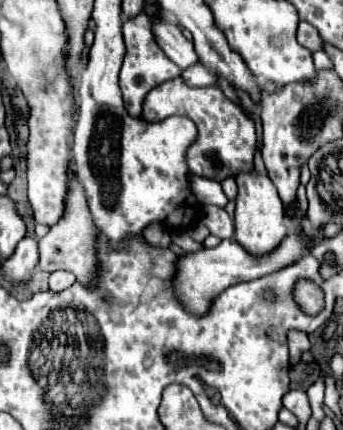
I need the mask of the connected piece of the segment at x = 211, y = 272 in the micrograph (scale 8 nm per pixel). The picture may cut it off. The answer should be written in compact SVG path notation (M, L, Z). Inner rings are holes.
M292 231L278 247L278 255L266 255L266 259L254 259L252 255L246 255L246 251L242 251L242 247L238 247L236 241L222 241L218 247L202 247L198 251L192 253L184 253L178 257L174 275L172 275L172 293L176 297L176 301L184 307L184 311L188 311L190 315L208 315L212 309L214 299L226 291L230 285L240 283L240 281L250 281L256 277L264 277L272 271L278 271L290 263L286 263L288 259L294 263L300 255L304 255L310 249L310 233L308 231Z

